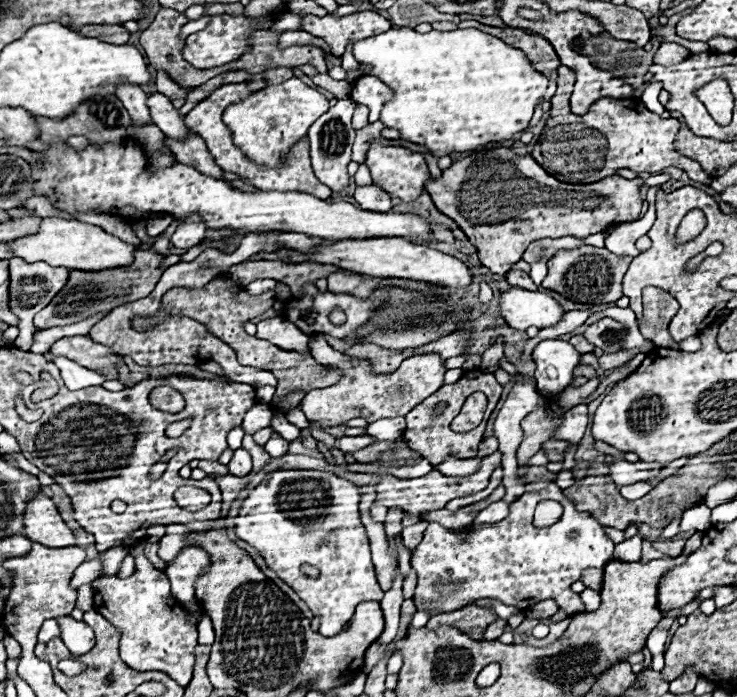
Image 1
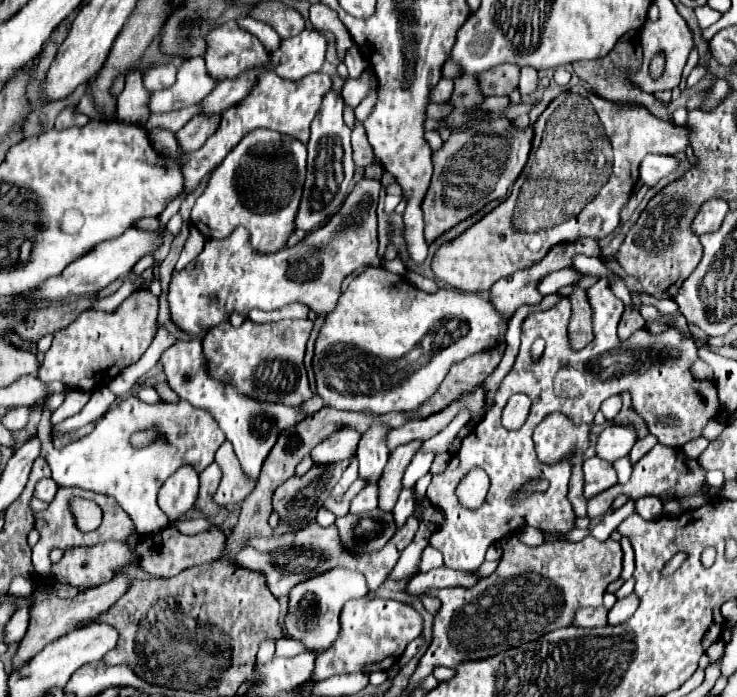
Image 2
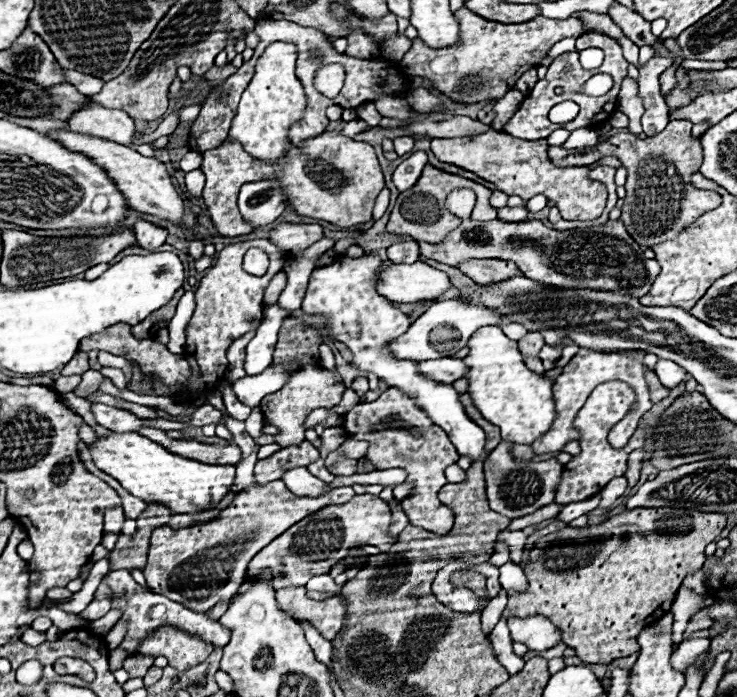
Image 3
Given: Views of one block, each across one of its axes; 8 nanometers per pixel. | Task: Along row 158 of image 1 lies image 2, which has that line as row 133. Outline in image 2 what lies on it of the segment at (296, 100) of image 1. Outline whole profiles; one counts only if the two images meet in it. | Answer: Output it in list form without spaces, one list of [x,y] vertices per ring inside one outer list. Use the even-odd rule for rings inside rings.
[[[272,130],[250,132],[214,170],[204,194],[196,200],[192,208],[190,220],[206,238],[224,238],[230,236],[234,228],[244,226],[250,230],[254,250],[276,252],[286,246],[290,232],[294,232],[292,220],[296,218],[296,208],[300,204],[304,178],[306,178],[306,146],[300,140]]]

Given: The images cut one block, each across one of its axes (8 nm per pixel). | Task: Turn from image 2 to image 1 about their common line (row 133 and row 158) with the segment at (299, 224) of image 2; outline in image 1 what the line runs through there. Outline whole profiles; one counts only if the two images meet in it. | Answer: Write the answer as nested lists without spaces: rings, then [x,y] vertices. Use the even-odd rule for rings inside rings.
[[[350,98],[338,100],[336,106],[332,106],[326,114],[322,114],[310,128],[308,128],[308,140],[310,140],[310,158],[312,158],[312,168],[314,174],[318,176],[320,182],[330,186],[334,192],[340,192],[346,188],[350,174],[346,170],[350,162],[350,150],[352,150],[352,138],[354,138],[354,128],[352,128],[352,112],[356,108],[356,102]]]

